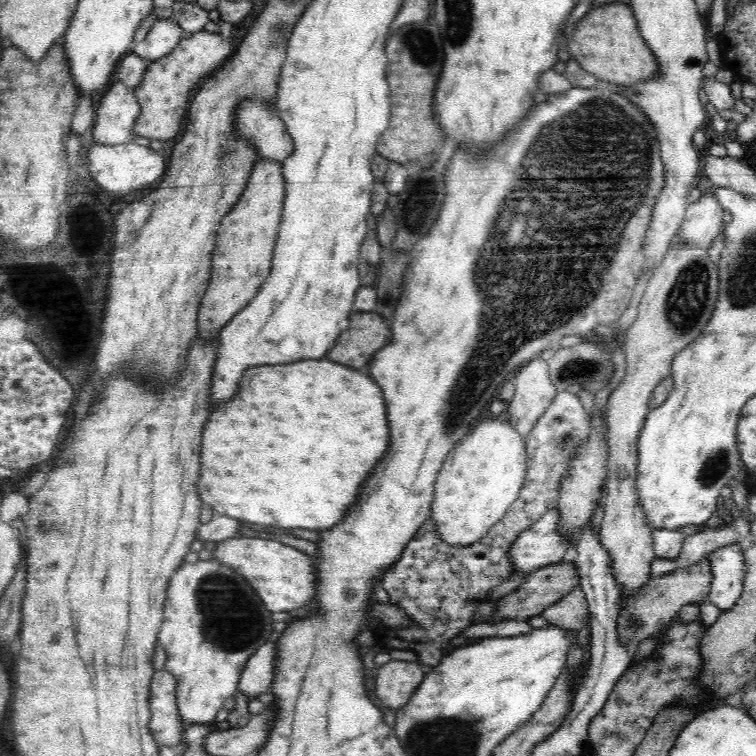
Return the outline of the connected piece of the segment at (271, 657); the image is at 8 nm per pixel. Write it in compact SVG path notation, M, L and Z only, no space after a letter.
M266 642L248 658L242 671L237 690L245 694L249 700L254 700L262 694L268 694L272 686L273 667L276 662L276 644Z

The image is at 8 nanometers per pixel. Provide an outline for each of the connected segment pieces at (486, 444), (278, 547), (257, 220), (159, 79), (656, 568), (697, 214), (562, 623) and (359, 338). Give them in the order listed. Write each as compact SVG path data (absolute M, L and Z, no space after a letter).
M488 416L488 418L494 418L494 420L482 420L482 422L478 422L478 424L476 424L476 428L474 428L474 430L470 430L470 434L468 434L468 436L464 436L462 440L459 440L454 445L454 448L452 448L452 450L448 453L448 456L445 457L443 467L440 469L440 472L438 473L438 478L436 480L434 488L434 498L431 504L432 508L431 508L430 520L432 520L433 524L436 525L436 530L438 533L440 533L441 540L448 545L468 546L471 545L472 543L478 542L480 538L482 538L492 528L492 526L494 526L501 518L505 517L506 512L508 512L508 509L510 508L510 506L512 506L512 502L514 502L514 500L518 498L520 490L522 490L522 486L524 486L524 480L526 478L526 470L528 470L528 465L526 465L526 460L528 460L528 457L526 456L526 440L523 440L523 438L521 438L521 436L515 431L515 429L510 424L508 424L508 422L505 421L503 417L500 418L500 420L496 420L496 418L493 416Z
M236 537L220 540L212 551L213 558L222 565L236 570L255 593L262 599L270 612L290 612L302 606L312 604L316 598L316 574L312 557L301 550L284 546L280 542L255 537Z
M261 159L256 162L240 200L224 217L217 232L215 250L212 253L211 281L197 316L200 338L218 338L221 329L232 321L232 314L236 315L238 310L245 308L264 285L264 280L271 271L273 250L282 222L285 192L282 163L276 162L275 159Z
M202 30L193 33L190 38L183 38L166 56L152 61L144 72L140 86L134 90L140 105L140 114L134 124L135 134L151 140L174 138L186 116L192 90L199 88L214 70L228 61L232 52L234 45L231 37L226 39L220 33Z
M740 515L730 528L708 530L708 532L704 530L685 536L681 553L676 558L655 558L652 562L651 579L660 578L678 568L695 566L700 563L700 558L704 558L704 554L739 543L749 532L750 522L747 521L747 516Z
M713 190L691 202L678 232L682 244L708 249L724 228L724 209Z
M579 584L558 602L545 608L539 616L549 624L570 630L581 629L589 620L589 606Z
M355 310L349 322L348 330L340 334L338 344L328 354L328 358L344 366L362 368L370 362L376 350L384 348L392 340L392 332L384 318L374 312Z

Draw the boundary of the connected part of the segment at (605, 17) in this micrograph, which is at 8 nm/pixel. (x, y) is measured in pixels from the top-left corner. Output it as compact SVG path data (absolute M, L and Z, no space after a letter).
M618 1L605 3L587 12L568 36L568 48L580 66L597 80L629 86L650 80L657 74L656 57L640 35L632 9Z

